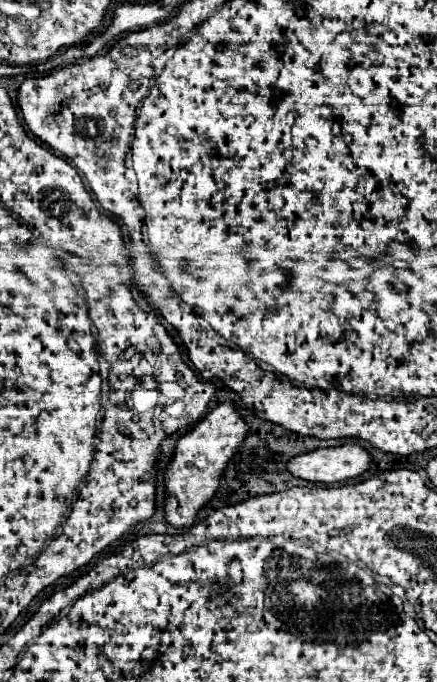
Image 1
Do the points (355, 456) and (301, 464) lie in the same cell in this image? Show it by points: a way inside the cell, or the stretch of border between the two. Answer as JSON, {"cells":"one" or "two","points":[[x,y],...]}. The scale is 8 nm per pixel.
{"cells":"one","points":[[328,460]]}

